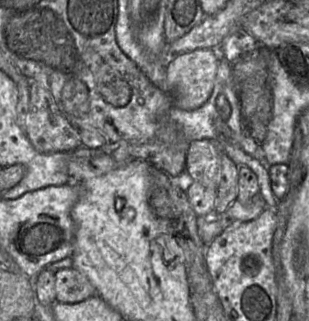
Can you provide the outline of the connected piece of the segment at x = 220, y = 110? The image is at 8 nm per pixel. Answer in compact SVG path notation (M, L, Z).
M220 56L214 88L211 96L201 107L195 110L182 110L172 107L168 112L168 119L181 131L187 141L208 139L215 142L221 153L225 153L226 146L239 145L247 154L257 159L263 166L270 167L261 144L253 140L248 133L246 122L242 116L241 103L233 74L232 65Z

